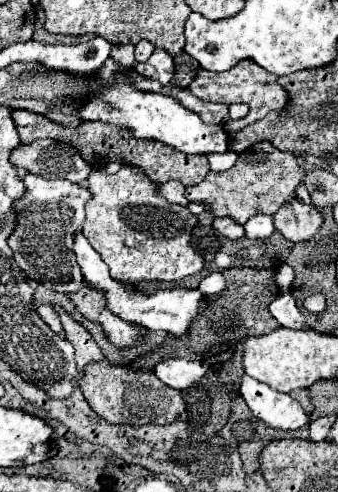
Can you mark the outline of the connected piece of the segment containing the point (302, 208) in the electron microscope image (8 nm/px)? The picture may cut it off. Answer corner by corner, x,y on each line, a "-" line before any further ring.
290,200
278,208
274,214
274,226
282,232
284,238
292,242
310,240
322,224
322,214
312,204
300,200

